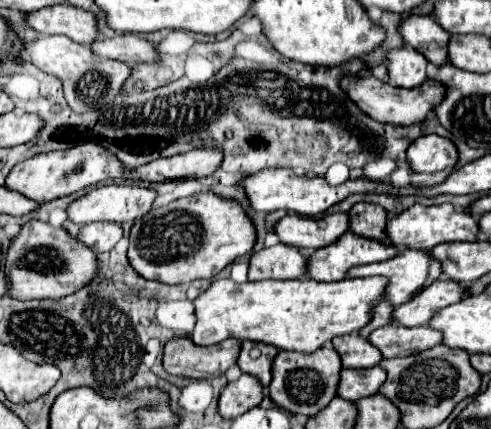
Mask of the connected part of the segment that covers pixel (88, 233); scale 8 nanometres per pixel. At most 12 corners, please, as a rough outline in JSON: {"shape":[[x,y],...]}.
{"shape":[[84,224],[76,236],[94,254],[108,252],[122,238],[122,226]]}

